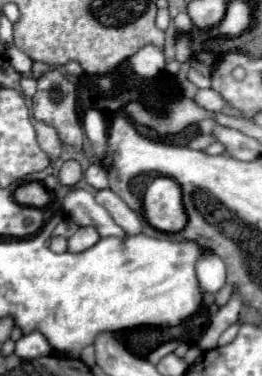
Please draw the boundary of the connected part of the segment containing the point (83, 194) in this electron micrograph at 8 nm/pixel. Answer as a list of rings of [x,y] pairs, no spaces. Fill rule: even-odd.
[[[70,188],[62,200],[62,208],[72,220],[76,220],[78,226],[94,226],[102,238],[126,238],[126,232],[112,220],[112,216],[94,200],[88,190]]]

